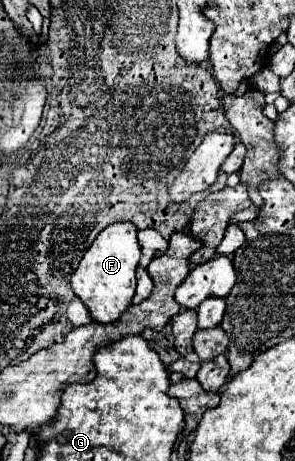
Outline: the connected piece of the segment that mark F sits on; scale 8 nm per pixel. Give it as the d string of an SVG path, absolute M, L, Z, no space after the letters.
M119 221L105 227L93 245L85 251L77 271L71 275L73 293L87 305L93 321L113 323L131 305L135 293L135 271L141 259L137 227L129 221Z

